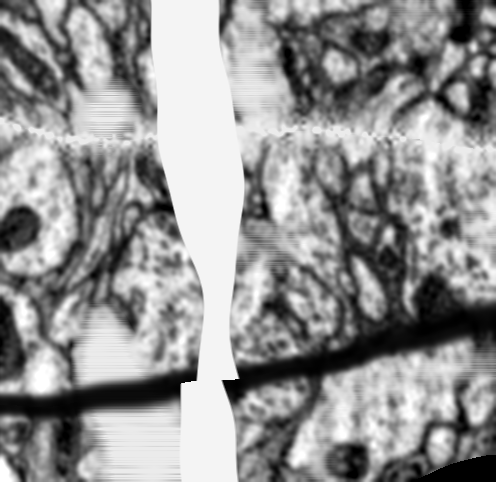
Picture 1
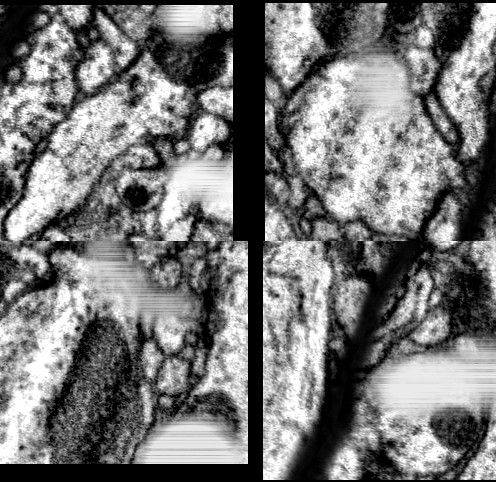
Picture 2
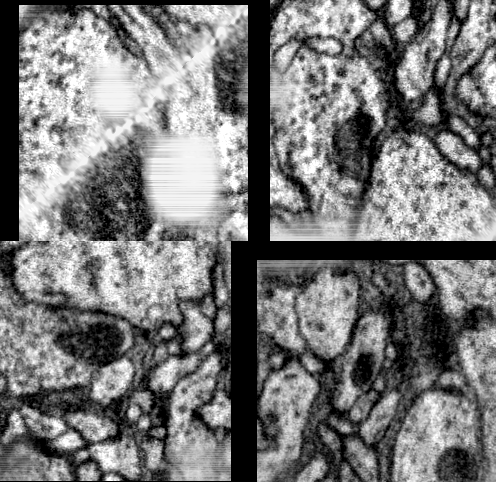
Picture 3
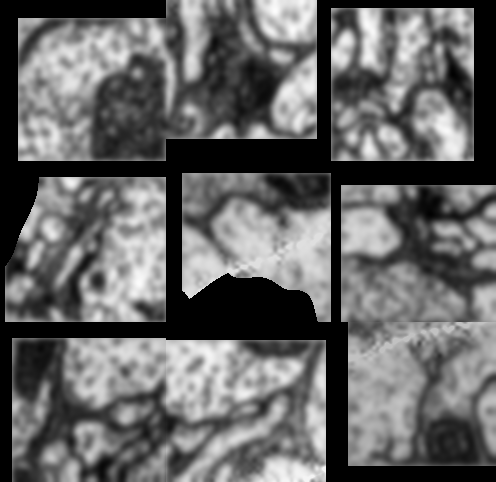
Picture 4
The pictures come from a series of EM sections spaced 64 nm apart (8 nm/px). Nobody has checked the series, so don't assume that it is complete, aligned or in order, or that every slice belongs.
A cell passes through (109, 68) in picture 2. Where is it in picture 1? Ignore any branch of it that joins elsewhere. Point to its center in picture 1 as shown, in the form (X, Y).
(66, 328)

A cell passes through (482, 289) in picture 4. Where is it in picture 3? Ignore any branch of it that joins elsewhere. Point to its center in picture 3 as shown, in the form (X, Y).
(111, 382)

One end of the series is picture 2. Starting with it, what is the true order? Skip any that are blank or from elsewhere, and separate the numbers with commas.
2, 1, 3, 4

